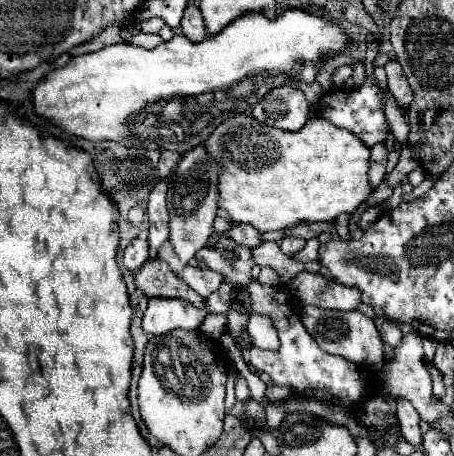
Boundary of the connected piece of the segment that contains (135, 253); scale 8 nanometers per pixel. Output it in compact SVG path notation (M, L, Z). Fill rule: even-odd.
M135 238L127 248L125 248L125 254L123 254L123 264L125 268L129 268L131 272L139 270L149 258L149 246L147 246L147 240L143 238Z

